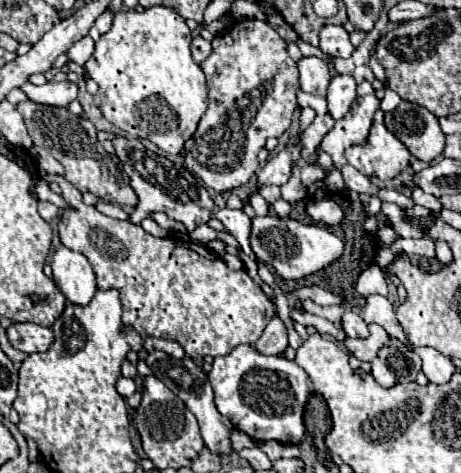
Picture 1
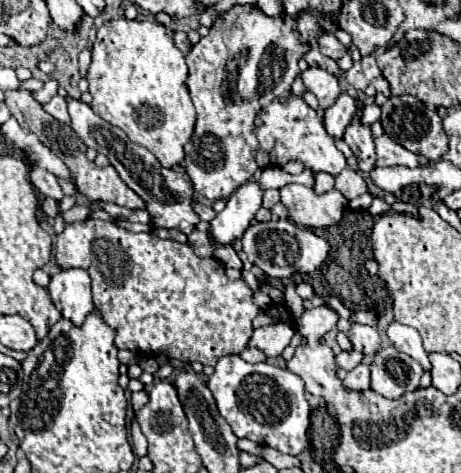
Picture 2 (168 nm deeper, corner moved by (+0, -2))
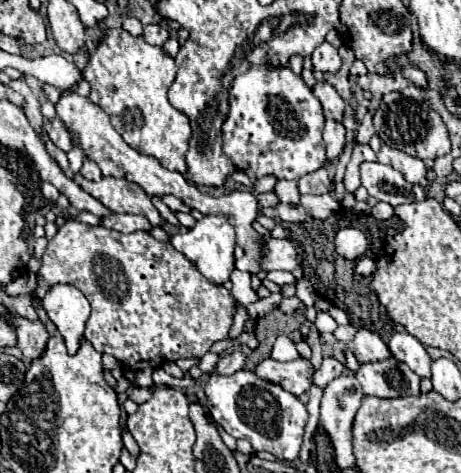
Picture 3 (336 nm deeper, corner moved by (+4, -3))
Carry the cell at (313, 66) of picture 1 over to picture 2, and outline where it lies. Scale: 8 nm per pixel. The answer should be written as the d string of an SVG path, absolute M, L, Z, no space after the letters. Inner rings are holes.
M316 66L308 68L300 76L302 76L306 88L316 94L316 98L320 102L320 108L324 108L324 110L328 106L332 106L336 102L336 96L340 96L340 92L342 92L340 84L338 84L338 78L332 76L332 74L328 74L322 68L316 68Z

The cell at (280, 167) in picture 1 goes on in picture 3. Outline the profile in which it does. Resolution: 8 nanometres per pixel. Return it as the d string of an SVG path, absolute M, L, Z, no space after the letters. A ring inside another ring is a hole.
M204 215L194 229L180 231L170 237L170 243L188 259L196 265L196 269L208 277L210 281L216 281L222 285L228 281L230 271L234 269L234 247L236 247L236 233L232 223L228 221L226 215Z

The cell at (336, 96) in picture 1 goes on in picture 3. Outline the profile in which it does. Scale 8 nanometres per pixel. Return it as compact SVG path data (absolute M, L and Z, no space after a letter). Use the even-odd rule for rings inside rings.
M326 121L324 125L324 143L326 143L326 153L328 153L328 161L332 161L334 157L338 157L344 149L344 125L340 121Z

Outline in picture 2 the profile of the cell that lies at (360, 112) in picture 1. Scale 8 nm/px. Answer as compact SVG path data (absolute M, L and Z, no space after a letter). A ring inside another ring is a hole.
M358 118L346 128L344 132L344 142L350 146L358 160L358 170L360 172L370 172L376 164L376 154L374 154L374 138L370 134L370 126L358 124Z

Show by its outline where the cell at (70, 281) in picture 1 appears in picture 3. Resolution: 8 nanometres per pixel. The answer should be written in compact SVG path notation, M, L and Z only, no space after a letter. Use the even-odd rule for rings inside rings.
M68 283L52 285L42 299L42 307L64 337L68 353L76 353L90 313L90 303L82 291Z

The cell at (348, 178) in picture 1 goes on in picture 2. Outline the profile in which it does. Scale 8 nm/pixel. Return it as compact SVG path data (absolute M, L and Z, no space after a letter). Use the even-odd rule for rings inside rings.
M290 94L284 100L272 100L272 104L264 106L256 114L256 138L258 148L254 156L258 168L282 166L290 160L302 162L304 168L310 168L312 172L328 172L332 176L340 174L346 168L346 158L336 148L334 138L328 136L322 118L300 96Z

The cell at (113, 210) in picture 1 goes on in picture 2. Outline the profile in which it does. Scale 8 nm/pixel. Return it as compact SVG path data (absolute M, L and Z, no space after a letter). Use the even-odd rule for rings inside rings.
M72 206L68 212L62 214L62 218L64 218L64 224L72 224L78 220L86 220L88 214L90 214L88 206Z

